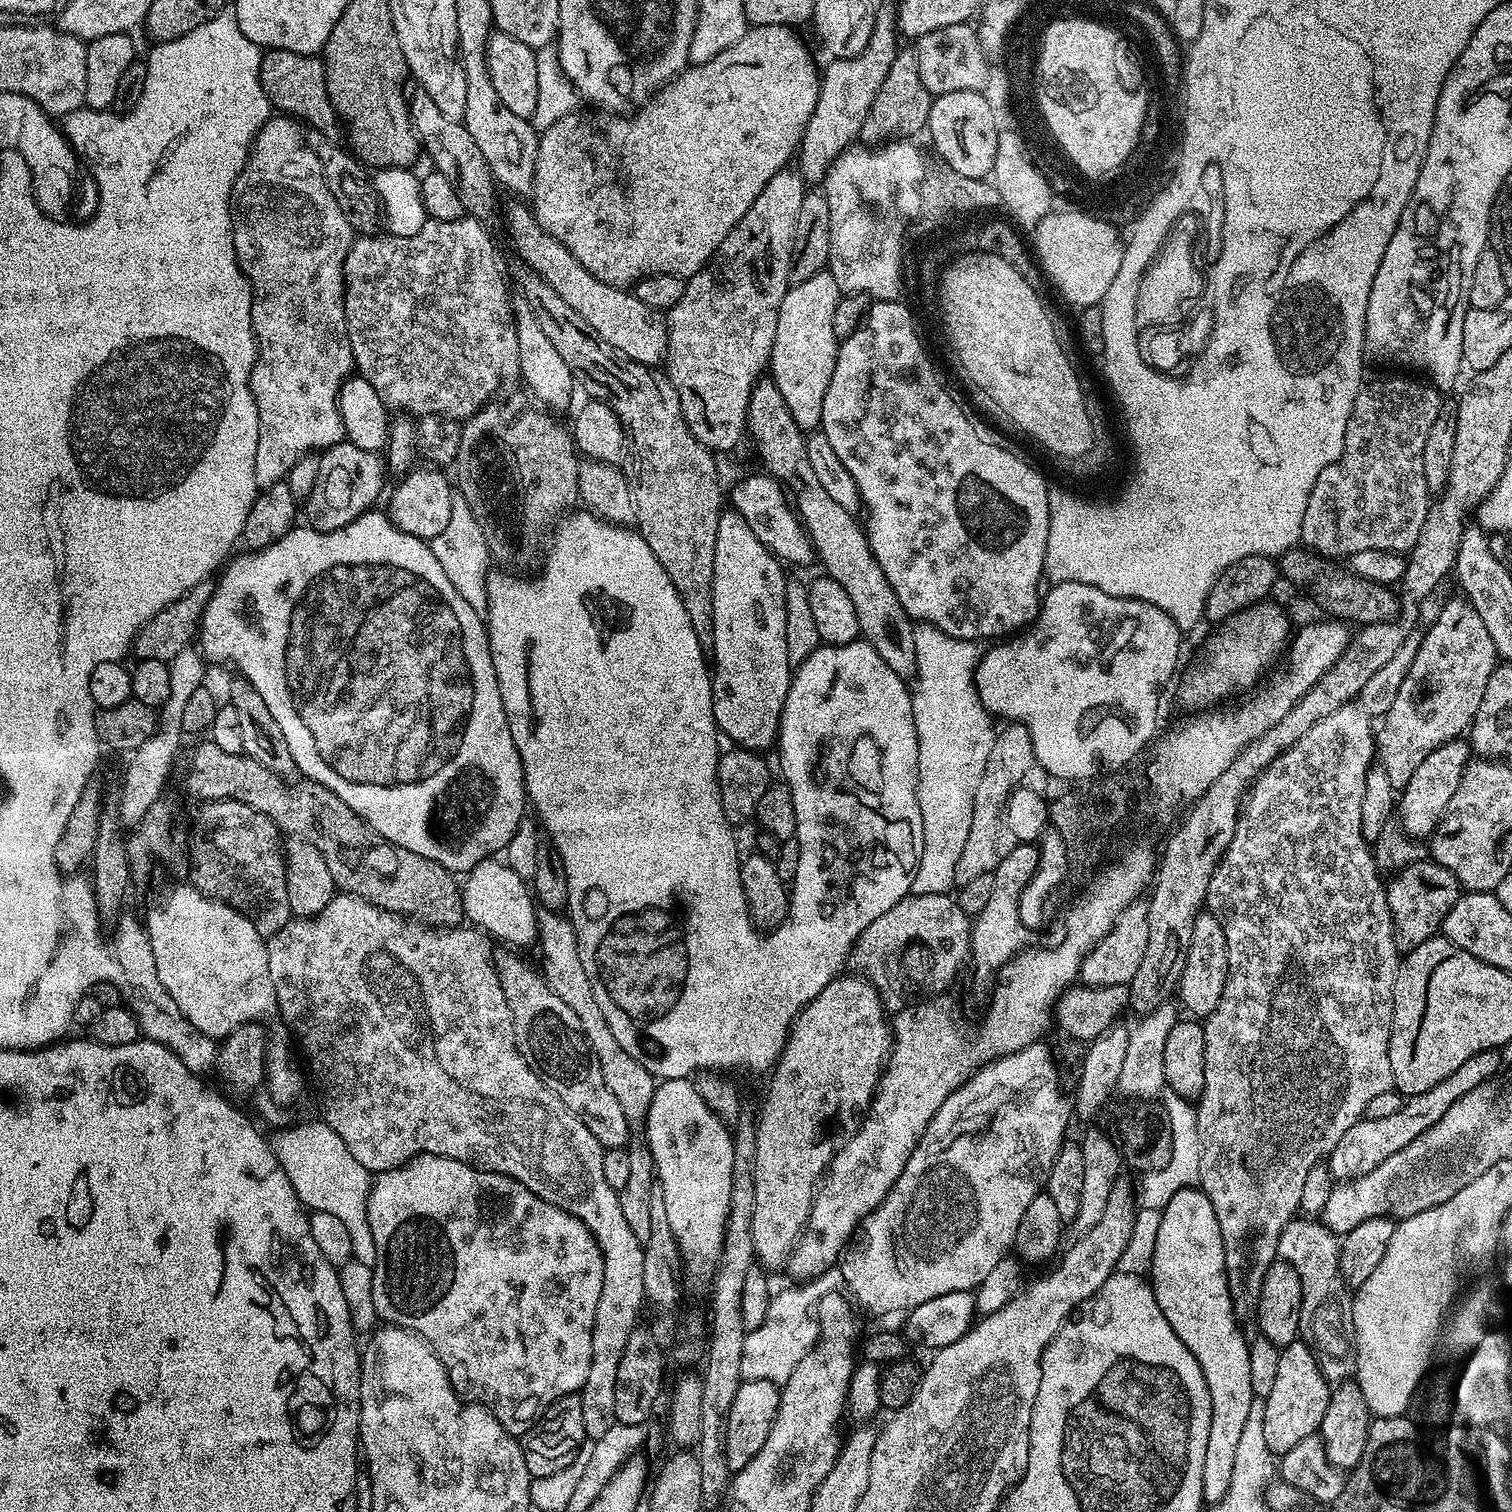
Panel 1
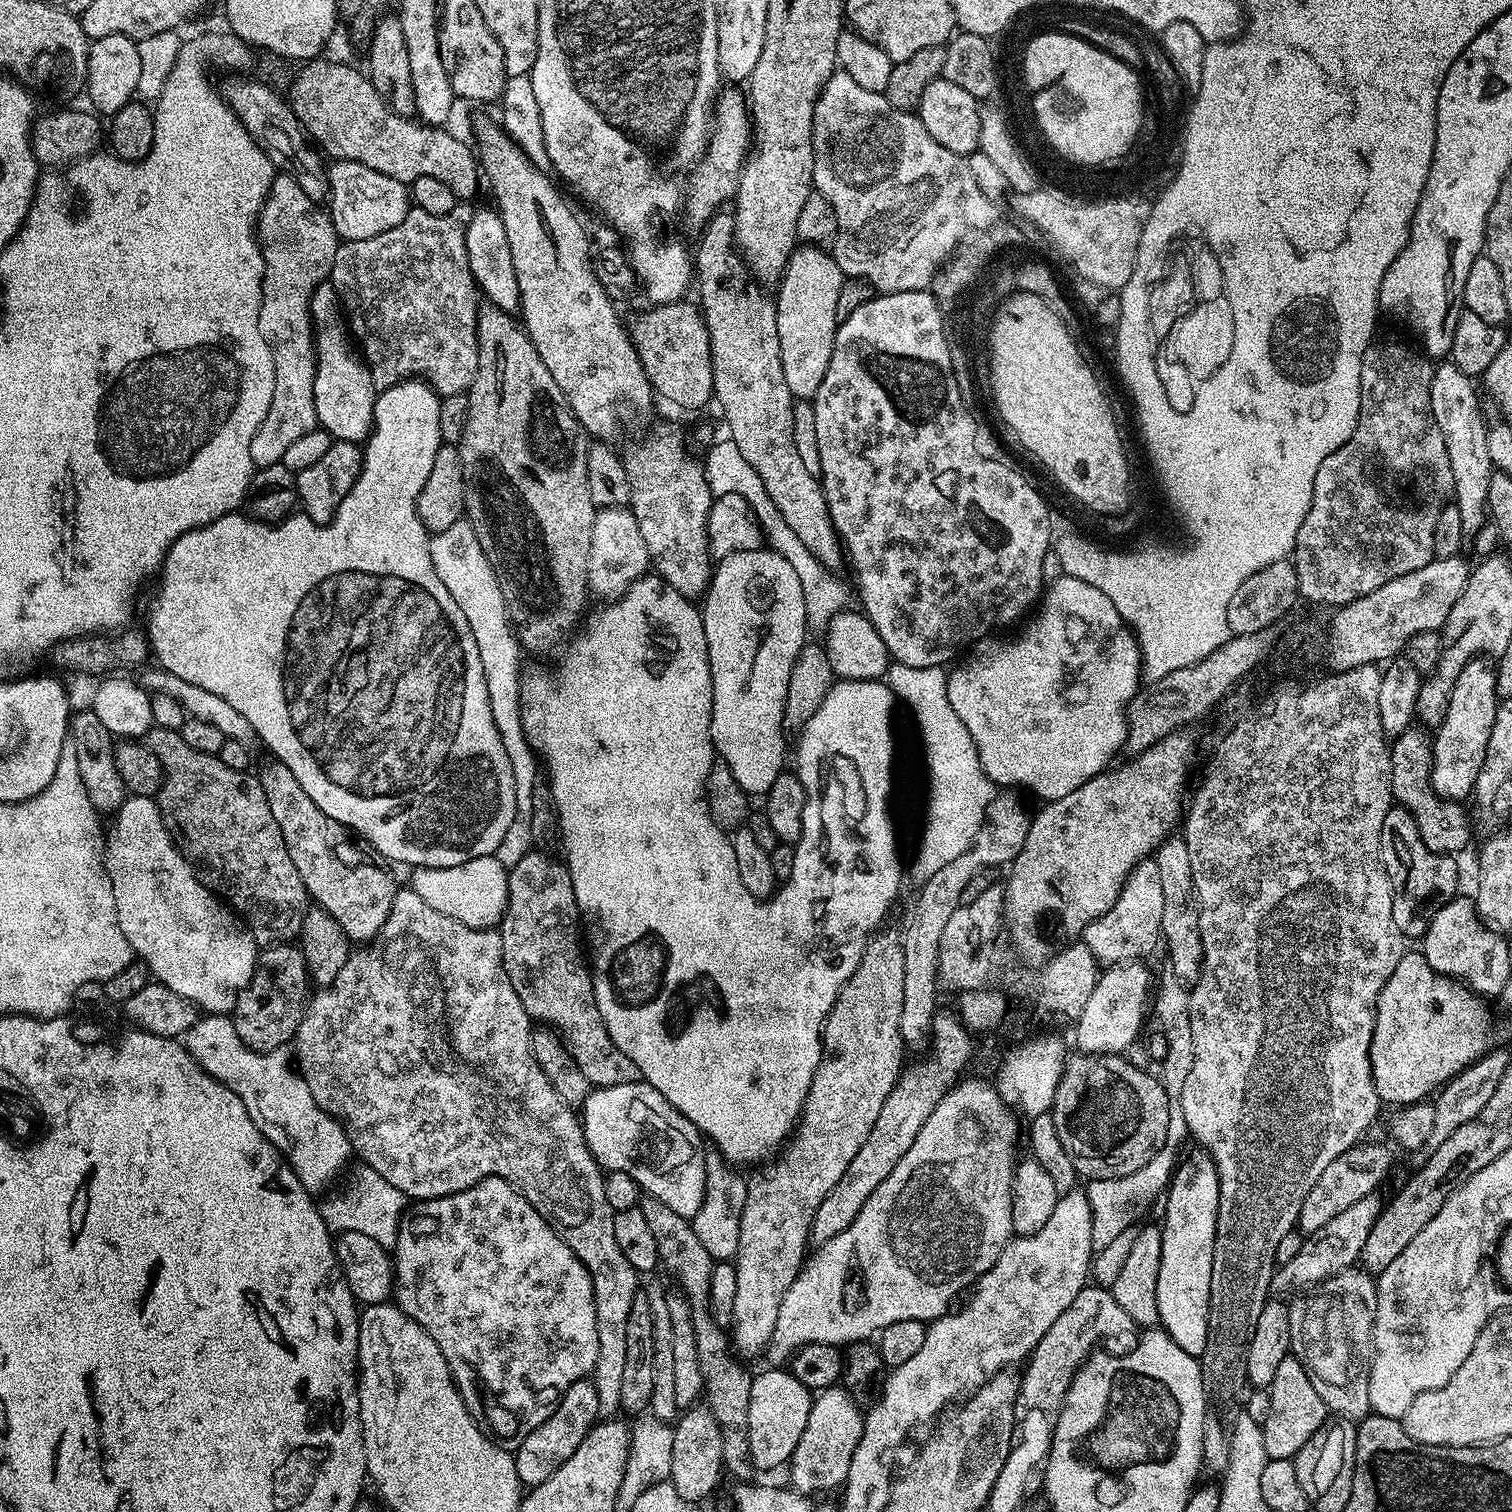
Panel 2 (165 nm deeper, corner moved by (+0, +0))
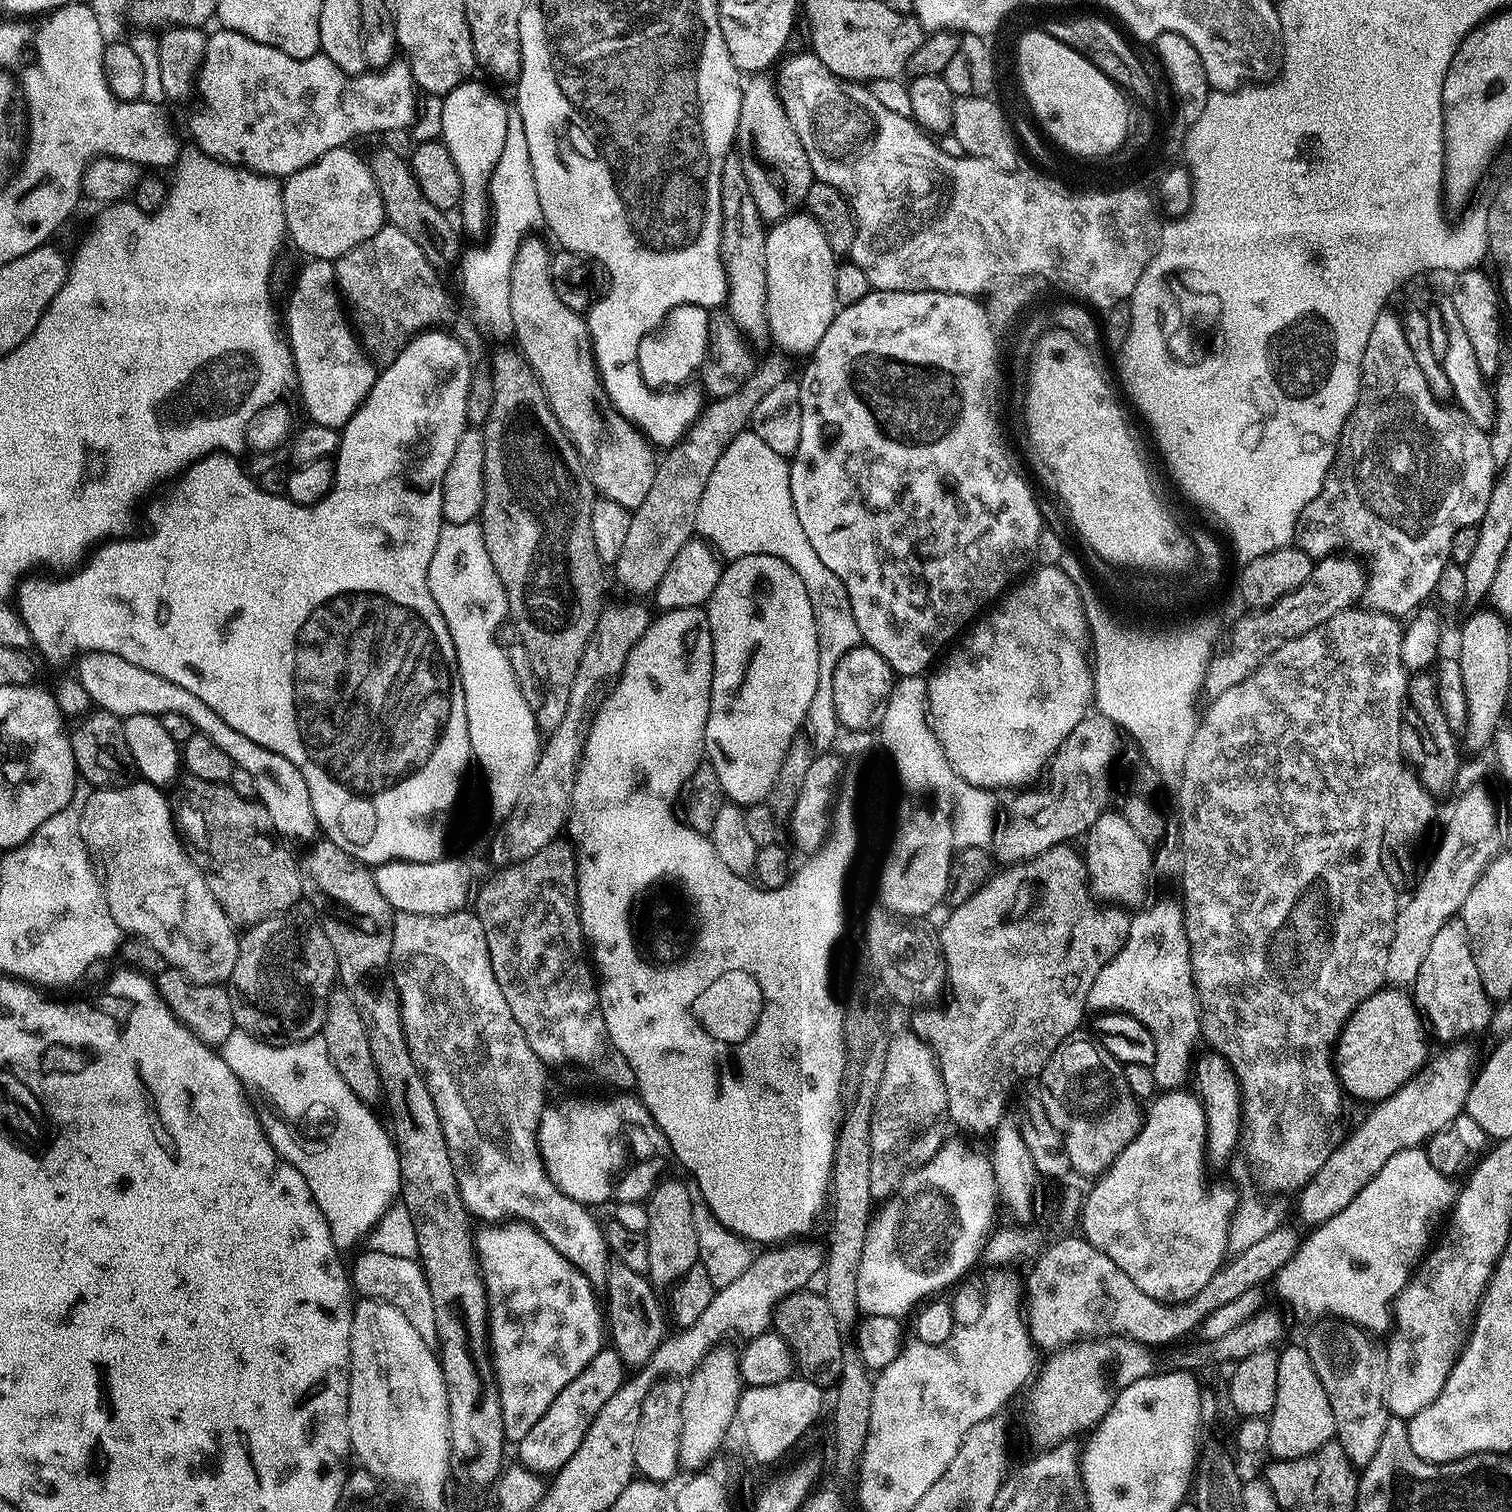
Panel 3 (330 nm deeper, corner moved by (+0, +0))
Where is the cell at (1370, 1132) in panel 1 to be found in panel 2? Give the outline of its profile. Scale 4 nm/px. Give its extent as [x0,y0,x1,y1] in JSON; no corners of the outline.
[1298,1142,1392,1234]

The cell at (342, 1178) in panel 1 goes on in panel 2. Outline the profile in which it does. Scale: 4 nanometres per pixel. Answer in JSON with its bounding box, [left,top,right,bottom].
[319,1167,407,1249]

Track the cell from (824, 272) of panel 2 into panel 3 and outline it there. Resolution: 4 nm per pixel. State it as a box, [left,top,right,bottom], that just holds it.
[764,214,838,354]

